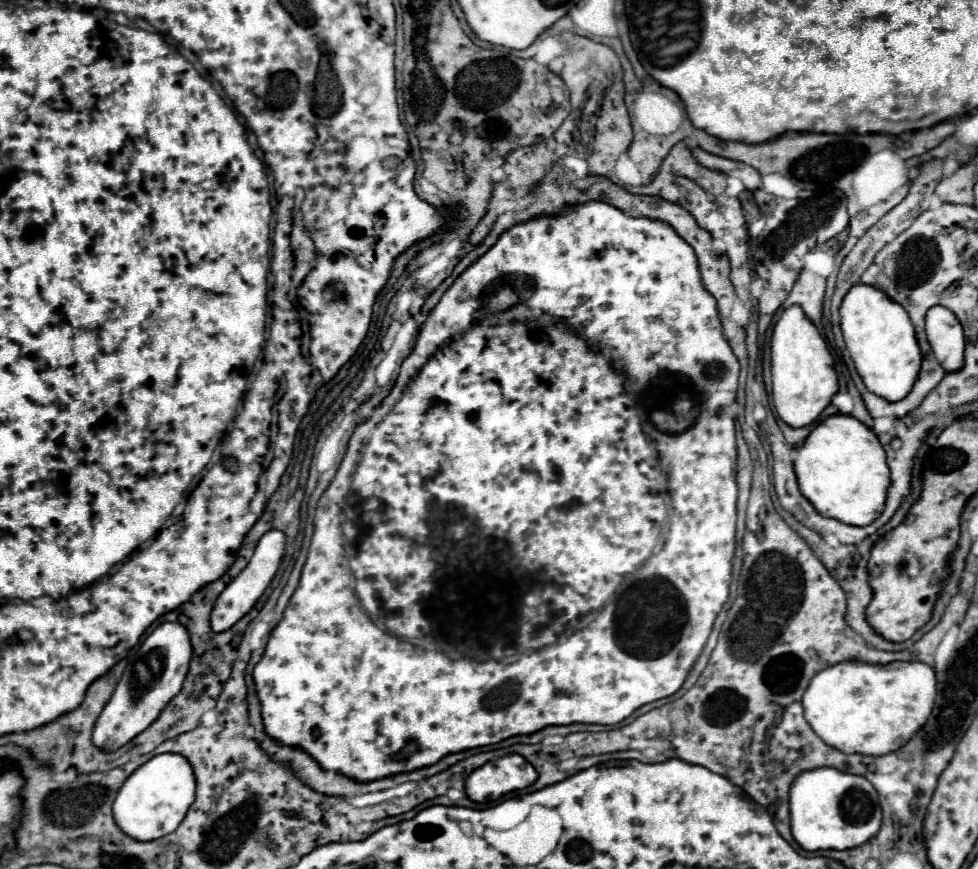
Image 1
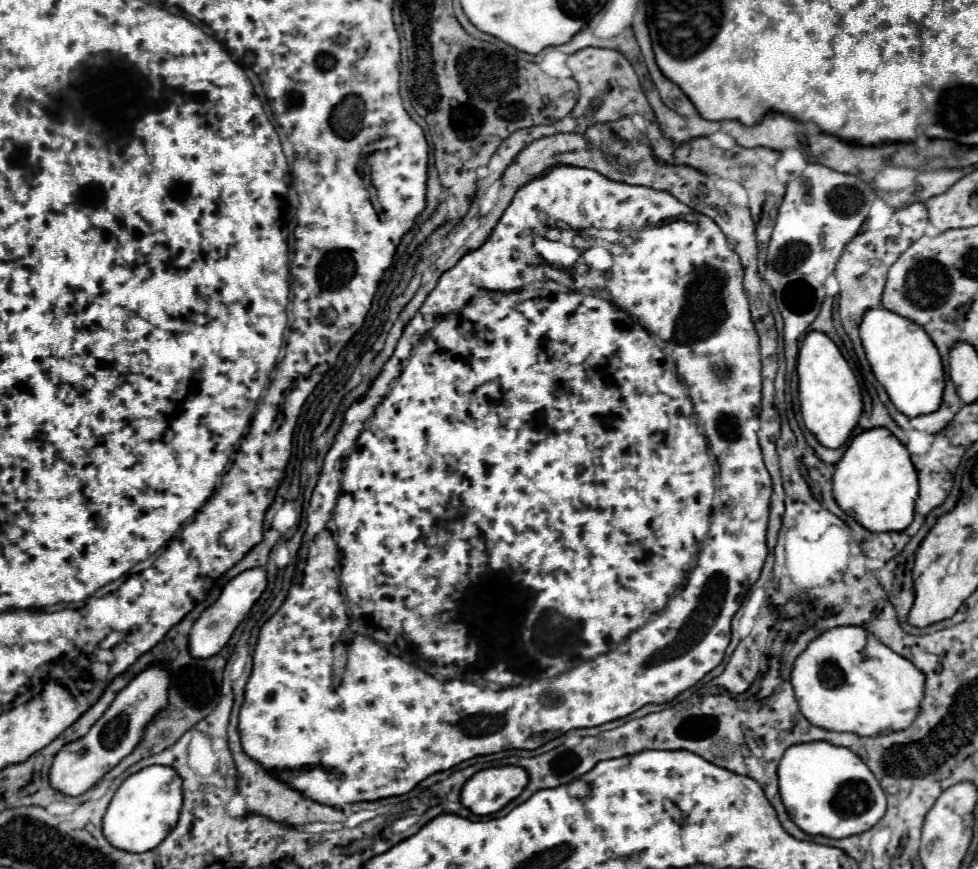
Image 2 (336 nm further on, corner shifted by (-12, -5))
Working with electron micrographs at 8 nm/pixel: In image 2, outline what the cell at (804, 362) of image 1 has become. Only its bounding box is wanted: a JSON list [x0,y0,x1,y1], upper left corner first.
[797,332,863,448]

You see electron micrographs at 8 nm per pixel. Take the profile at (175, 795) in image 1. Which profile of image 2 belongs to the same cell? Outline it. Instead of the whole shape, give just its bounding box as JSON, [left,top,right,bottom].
[103,766,183,852]

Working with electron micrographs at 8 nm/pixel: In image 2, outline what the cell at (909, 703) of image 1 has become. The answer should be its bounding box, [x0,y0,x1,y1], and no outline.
[791,626,925,738]

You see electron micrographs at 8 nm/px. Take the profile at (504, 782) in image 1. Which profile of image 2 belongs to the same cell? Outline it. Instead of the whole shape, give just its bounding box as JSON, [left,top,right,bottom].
[461,766,529,816]

